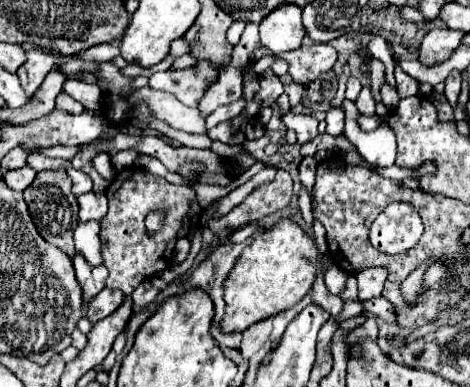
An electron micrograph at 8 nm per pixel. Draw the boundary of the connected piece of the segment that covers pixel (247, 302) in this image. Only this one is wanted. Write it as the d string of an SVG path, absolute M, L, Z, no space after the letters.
M283 219L275 227L259 233L251 245L243 249L233 271L229 271L229 279L225 279L225 315L219 321L221 331L245 331L253 323L287 311L299 303L315 281L315 261L317 249L313 239L291 219Z

